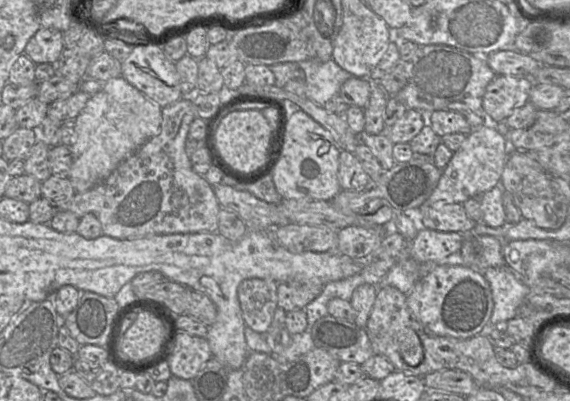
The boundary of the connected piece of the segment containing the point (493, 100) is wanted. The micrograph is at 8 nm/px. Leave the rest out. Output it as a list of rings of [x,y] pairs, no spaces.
[[[497,75],[482,99],[484,111],[496,122],[505,122],[512,111],[529,102],[534,80],[530,77]]]

